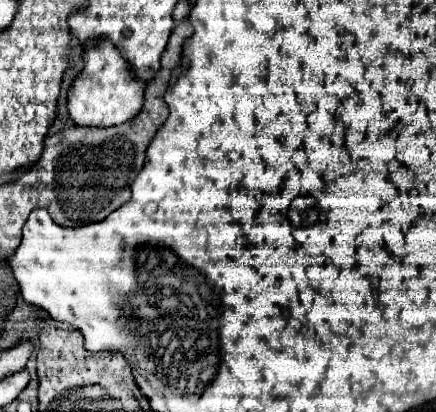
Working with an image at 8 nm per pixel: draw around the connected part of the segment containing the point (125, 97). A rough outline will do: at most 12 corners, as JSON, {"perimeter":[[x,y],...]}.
{"perimeter":[[107,38],[81,46],[67,92],[77,126],[139,114],[145,82]]}

